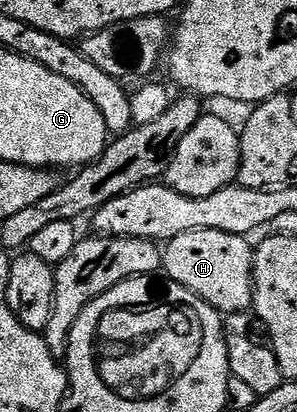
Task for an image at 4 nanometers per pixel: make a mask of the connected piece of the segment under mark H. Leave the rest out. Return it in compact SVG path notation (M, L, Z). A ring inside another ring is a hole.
M187 231L173 237L163 249L163 273L168 280L187 287L222 315L244 313L253 303L253 251L245 237L227 231Z

